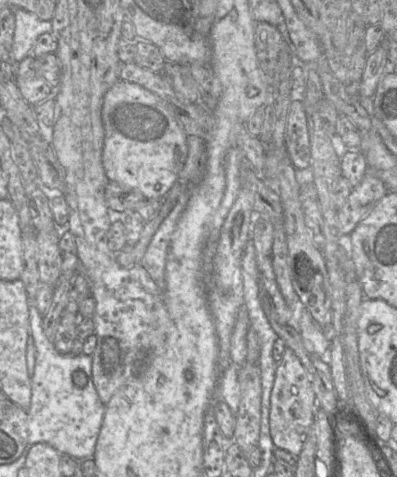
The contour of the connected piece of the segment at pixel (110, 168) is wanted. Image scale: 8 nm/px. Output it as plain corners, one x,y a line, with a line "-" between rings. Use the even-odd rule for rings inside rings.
119,80
105,93
101,116
105,129
102,164
108,180
130,187
146,199
160,199
171,191
187,160
188,147
187,135
166,104
144,87

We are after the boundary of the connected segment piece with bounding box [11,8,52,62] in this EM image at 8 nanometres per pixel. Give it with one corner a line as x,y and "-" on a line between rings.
22,8
14,9
15,29
11,47
11,61
20,62
31,54
32,49
43,33
50,33
51,21
41,20

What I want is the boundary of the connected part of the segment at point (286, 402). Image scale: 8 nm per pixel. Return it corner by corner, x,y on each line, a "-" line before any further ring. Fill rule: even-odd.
286,347
282,360
277,363
270,397
269,427
274,446
297,457
314,422
316,409
318,403
307,371
296,354

